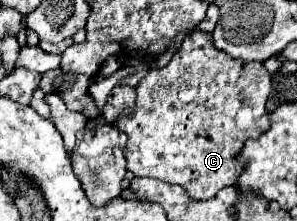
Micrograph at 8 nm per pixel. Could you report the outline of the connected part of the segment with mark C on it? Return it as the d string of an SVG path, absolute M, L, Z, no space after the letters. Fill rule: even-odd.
M195 31L175 51L171 63L163 69L151 69L137 85L135 107L127 115L119 115L113 123L127 135L125 155L127 169L135 177L153 177L165 183L181 185L195 201L215 197L223 187L235 185L243 173L243 165L235 159L247 139L255 139L269 129L265 103L271 93L271 75L257 61L241 61L219 53L211 45L211 33Z

